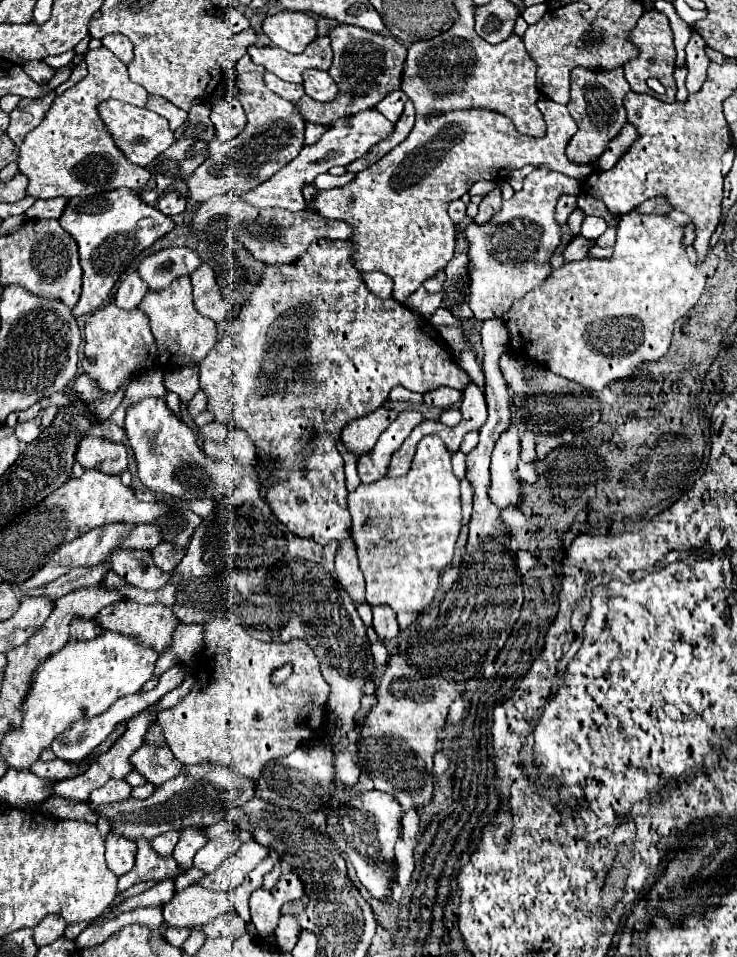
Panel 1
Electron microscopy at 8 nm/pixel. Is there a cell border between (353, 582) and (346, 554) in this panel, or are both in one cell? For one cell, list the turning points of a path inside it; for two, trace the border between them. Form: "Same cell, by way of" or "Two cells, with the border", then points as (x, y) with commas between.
Same cell, by way of (353, 567)

